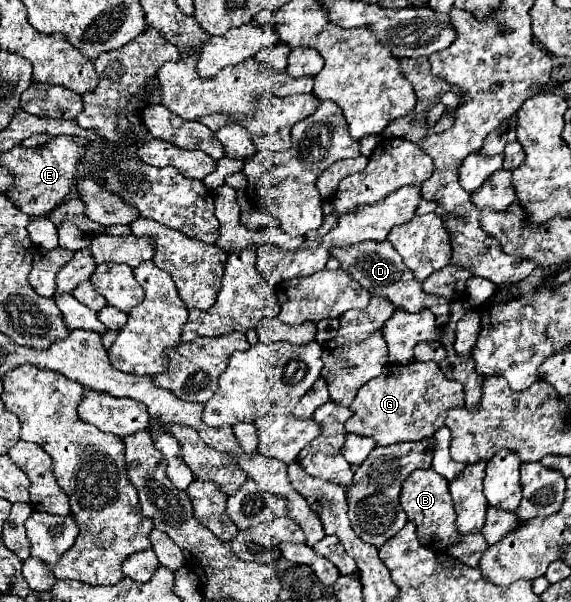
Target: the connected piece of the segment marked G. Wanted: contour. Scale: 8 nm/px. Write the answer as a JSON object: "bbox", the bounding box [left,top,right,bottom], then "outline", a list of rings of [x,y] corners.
{"bbox":[347,361,465,445],"outline":[[[433,361],[411,365],[387,365],[383,373],[367,381],[351,403],[351,419],[347,419],[347,433],[373,437],[377,445],[393,445],[403,441],[423,441],[433,437],[445,425],[449,409],[465,405],[465,391],[459,381],[447,379]]]}

